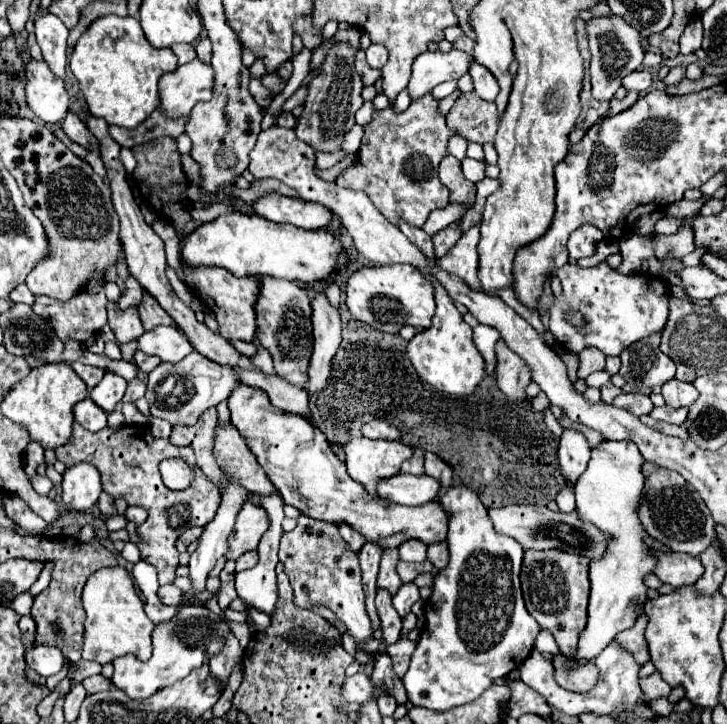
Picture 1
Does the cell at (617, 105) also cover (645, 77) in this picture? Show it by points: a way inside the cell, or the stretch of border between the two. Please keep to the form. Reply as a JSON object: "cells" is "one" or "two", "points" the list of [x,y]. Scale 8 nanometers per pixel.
{"cells":"two","points":[[628,90],[640,92],[641,95]]}

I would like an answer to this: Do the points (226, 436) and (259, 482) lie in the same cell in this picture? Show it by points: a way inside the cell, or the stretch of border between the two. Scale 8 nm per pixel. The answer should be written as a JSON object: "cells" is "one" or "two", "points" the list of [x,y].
{"cells":"one","points":[[242,459]]}

